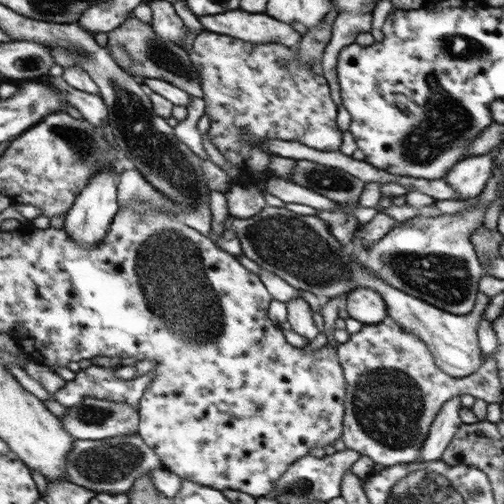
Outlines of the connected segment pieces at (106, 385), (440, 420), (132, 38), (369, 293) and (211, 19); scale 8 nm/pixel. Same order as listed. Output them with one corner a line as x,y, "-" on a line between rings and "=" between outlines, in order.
92,365
84,372
76,373
74,380
68,381
54,394
54,399
66,408
80,407
89,398
122,402
136,407
154,375
148,372
133,380
121,380
115,376
119,367
=
454,396
442,406
440,413
431,424
425,442
422,443
421,453
415,460
416,463
441,458
442,453
454,438
458,426
463,423
460,420
460,410
462,410
461,396
=
125,20
122,28
115,28
112,32
112,43
106,48
118,66
129,74
145,76
145,78
160,79
185,89
192,96
203,98
201,76
197,66
190,60
189,52
180,45
171,44
157,37
151,23
138,20
=
358,288
347,293
343,307
350,318
363,325
378,324
387,320
384,299
369,288
=
240,8
217,15
198,17
204,29
227,34
256,44
277,42
284,46
299,46
302,35
290,23
280,22
264,13
249,13

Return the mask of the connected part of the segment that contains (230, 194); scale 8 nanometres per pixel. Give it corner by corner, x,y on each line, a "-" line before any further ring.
235,183
225,192
229,214
238,218
253,217
266,205
263,192
252,185
240,185

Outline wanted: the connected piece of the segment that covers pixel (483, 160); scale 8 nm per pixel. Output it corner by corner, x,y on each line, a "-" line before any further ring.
480,155
457,162
443,178
458,192
458,199
478,196
485,187
494,166
494,158

